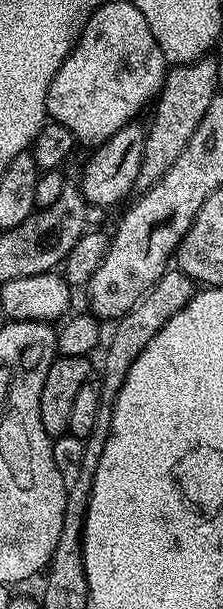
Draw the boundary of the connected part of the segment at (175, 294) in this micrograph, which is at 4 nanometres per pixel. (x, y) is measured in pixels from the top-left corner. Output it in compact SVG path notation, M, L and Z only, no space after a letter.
M177 267L171 268L113 326L114 334L110 337L110 346L106 349L106 358L102 361L102 374L100 374L102 383L100 409L106 409L106 421L112 421L114 404L120 387L124 383L132 363L136 363L140 351L144 351L144 347L148 347L152 335L156 335L156 331L160 331L160 327L164 327L164 323L168 323L168 319L172 319L172 315L176 315L185 305L189 305L195 300L194 289L196 289L196 283L190 276Z

